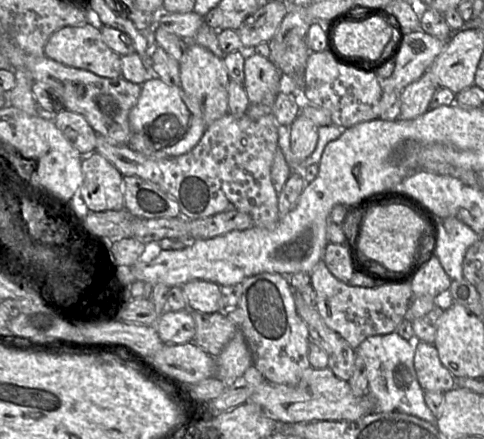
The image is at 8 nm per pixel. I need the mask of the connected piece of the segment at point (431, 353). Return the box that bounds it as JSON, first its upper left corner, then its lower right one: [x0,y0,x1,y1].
[414,340,457,393]

